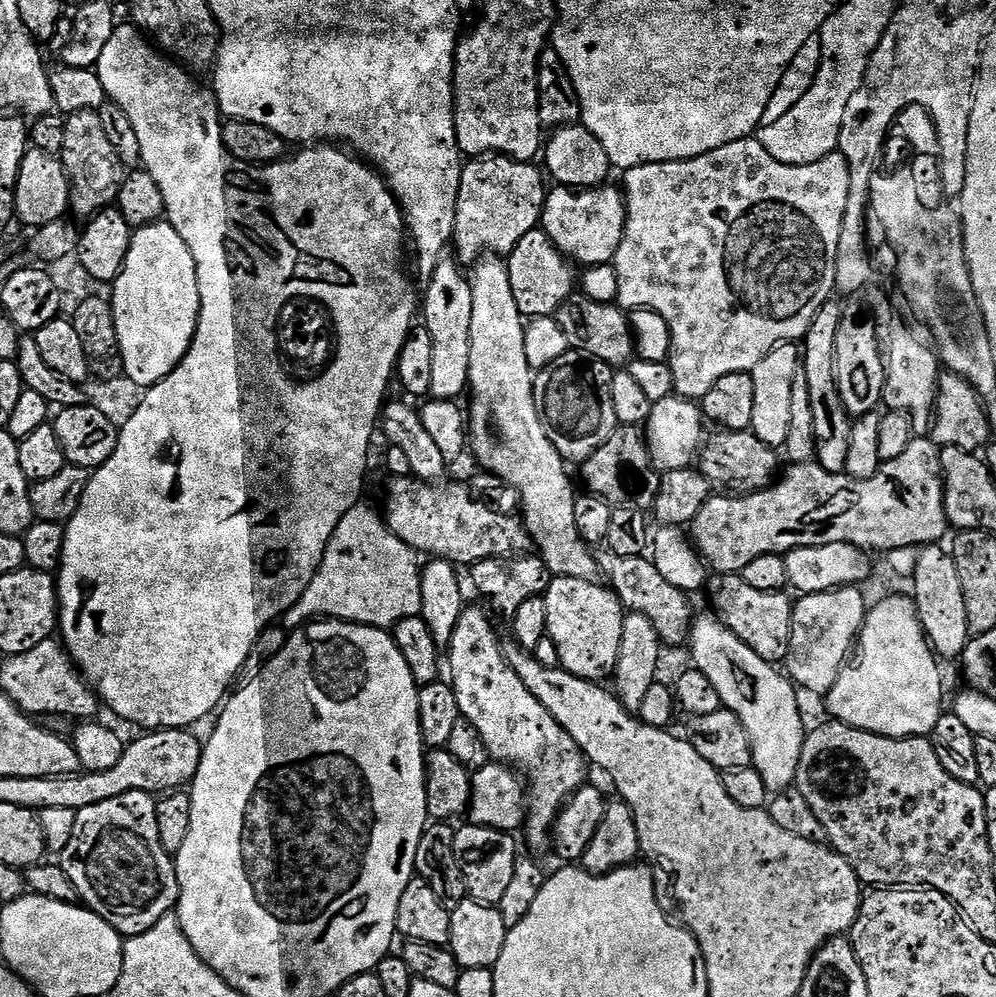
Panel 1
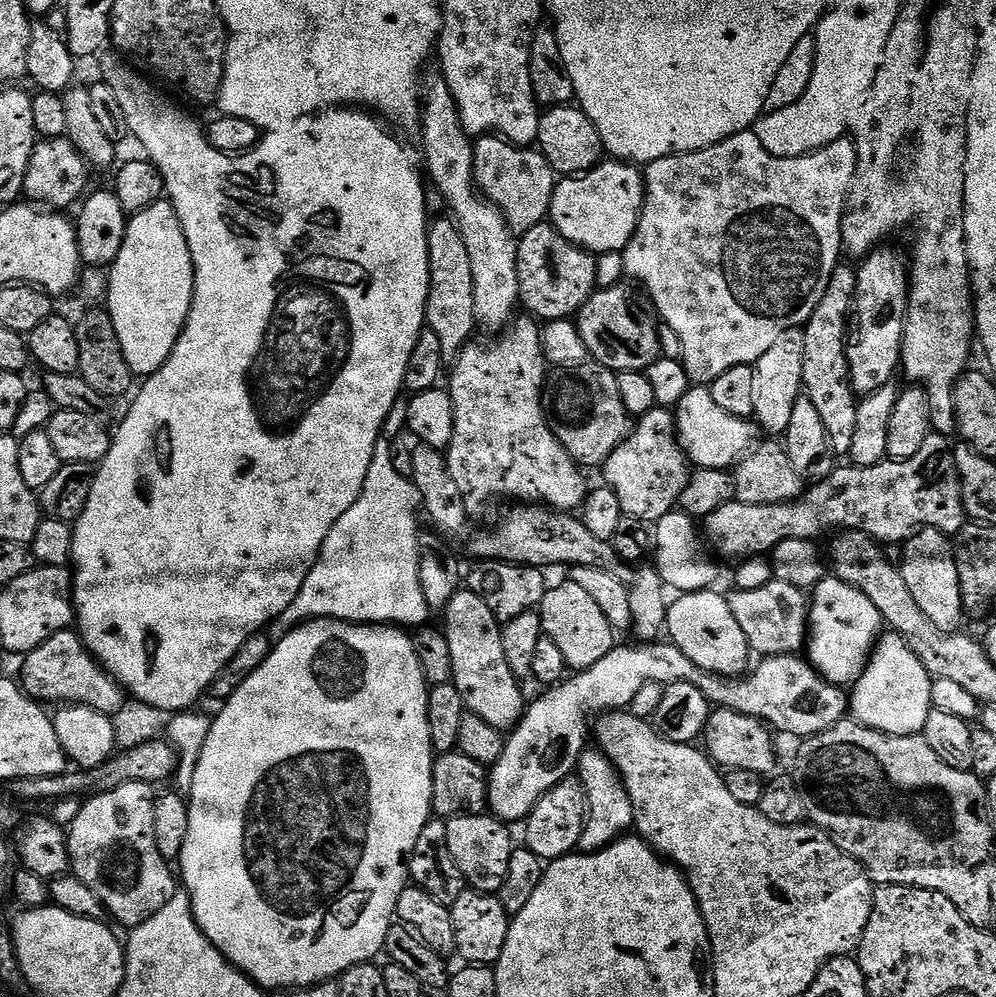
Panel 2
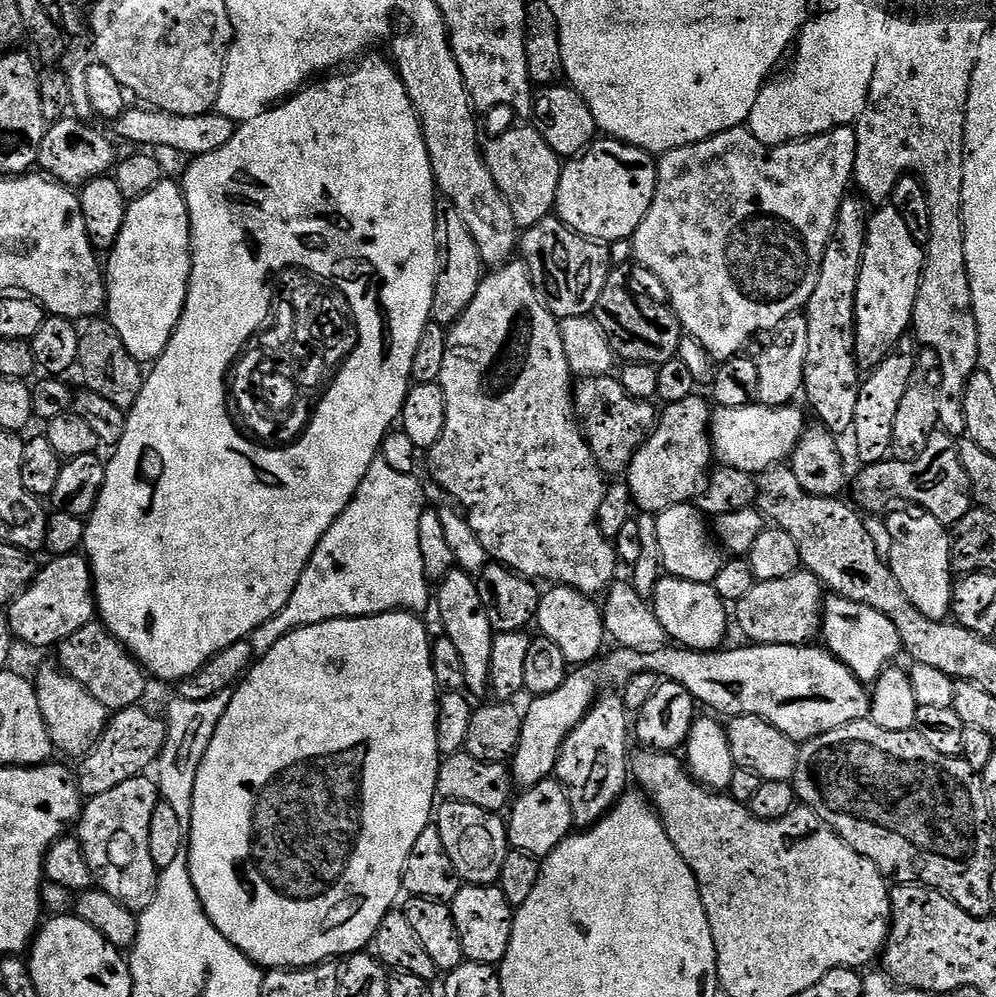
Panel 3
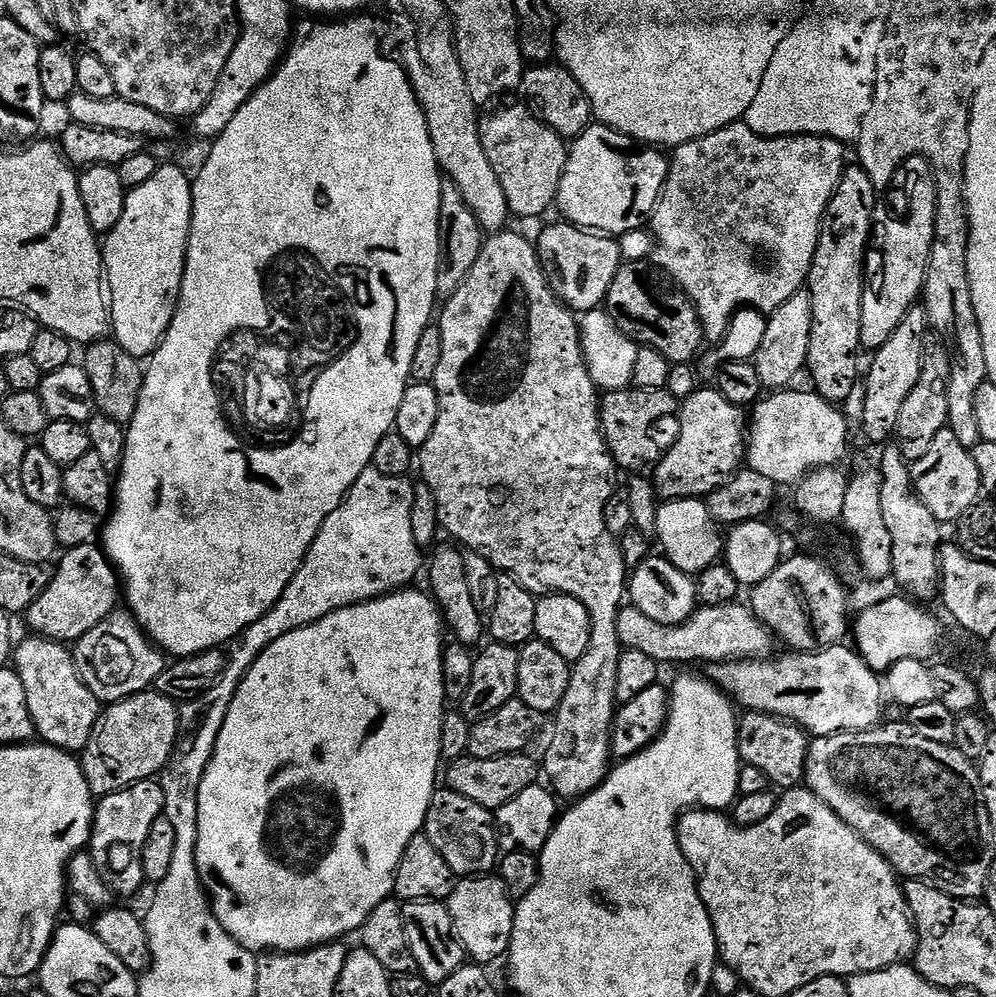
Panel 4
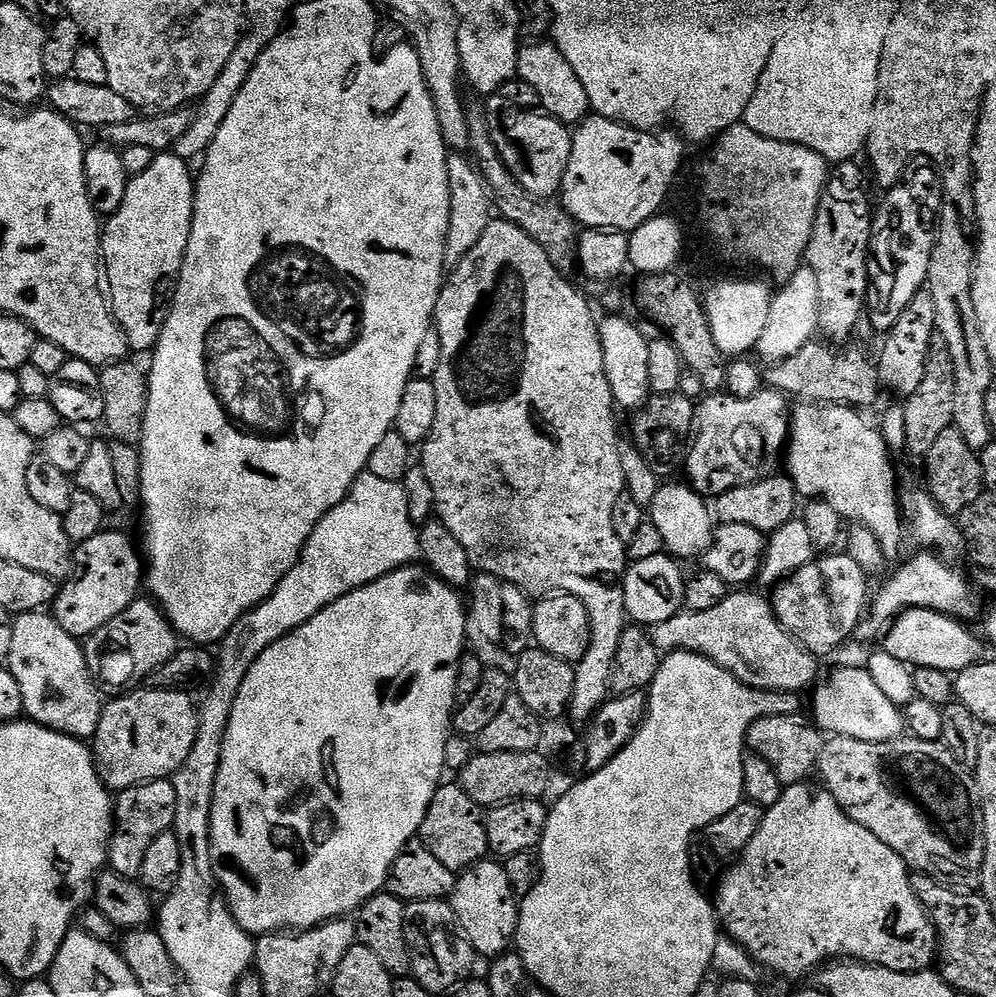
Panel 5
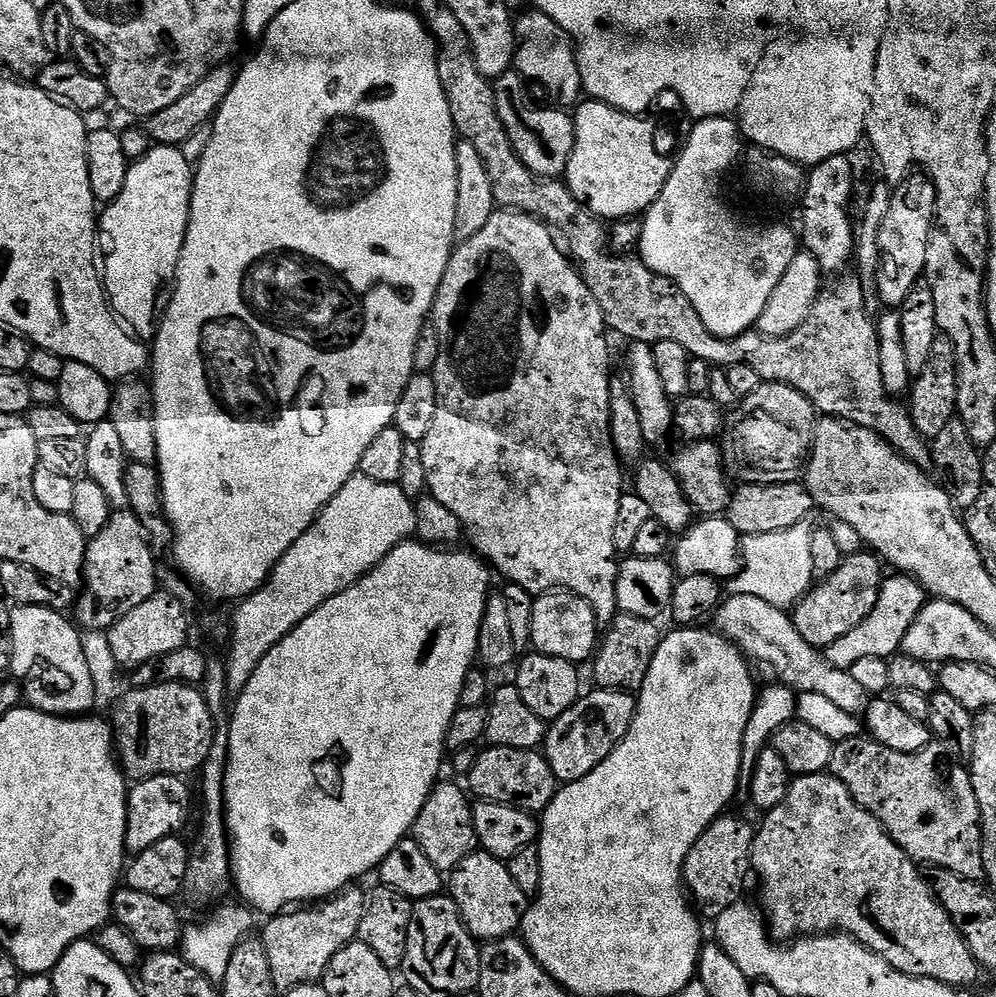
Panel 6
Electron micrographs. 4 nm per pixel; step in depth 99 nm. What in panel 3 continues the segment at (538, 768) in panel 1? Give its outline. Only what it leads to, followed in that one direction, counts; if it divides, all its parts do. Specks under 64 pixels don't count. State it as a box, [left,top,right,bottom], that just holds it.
[434,570,494,697]

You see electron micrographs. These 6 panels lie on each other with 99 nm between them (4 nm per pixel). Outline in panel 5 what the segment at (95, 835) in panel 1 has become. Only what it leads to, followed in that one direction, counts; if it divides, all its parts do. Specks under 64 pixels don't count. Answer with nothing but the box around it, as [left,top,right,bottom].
[107,779,174,877]

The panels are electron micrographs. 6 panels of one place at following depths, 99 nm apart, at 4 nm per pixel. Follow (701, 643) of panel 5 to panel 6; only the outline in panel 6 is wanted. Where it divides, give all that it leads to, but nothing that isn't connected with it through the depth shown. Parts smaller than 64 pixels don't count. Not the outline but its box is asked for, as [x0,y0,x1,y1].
[714,594,870,714]

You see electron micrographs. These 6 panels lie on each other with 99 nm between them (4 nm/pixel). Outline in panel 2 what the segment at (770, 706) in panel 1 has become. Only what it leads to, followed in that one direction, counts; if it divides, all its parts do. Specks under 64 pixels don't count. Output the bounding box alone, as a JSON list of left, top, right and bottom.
[666,592,750,678]

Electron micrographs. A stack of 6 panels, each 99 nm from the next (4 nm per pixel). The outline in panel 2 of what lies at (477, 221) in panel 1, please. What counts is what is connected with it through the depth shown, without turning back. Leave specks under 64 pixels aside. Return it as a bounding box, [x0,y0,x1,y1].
[472,134,558,234]

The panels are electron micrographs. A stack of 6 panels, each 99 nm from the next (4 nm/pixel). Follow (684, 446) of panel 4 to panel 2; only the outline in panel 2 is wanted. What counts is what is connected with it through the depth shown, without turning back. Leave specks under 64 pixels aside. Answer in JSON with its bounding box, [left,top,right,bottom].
[603,406,690,526]

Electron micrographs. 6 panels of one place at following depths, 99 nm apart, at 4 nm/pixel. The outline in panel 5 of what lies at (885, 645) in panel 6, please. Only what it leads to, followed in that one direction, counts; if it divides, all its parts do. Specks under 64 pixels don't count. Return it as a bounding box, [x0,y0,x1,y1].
[858,550,976,641]

